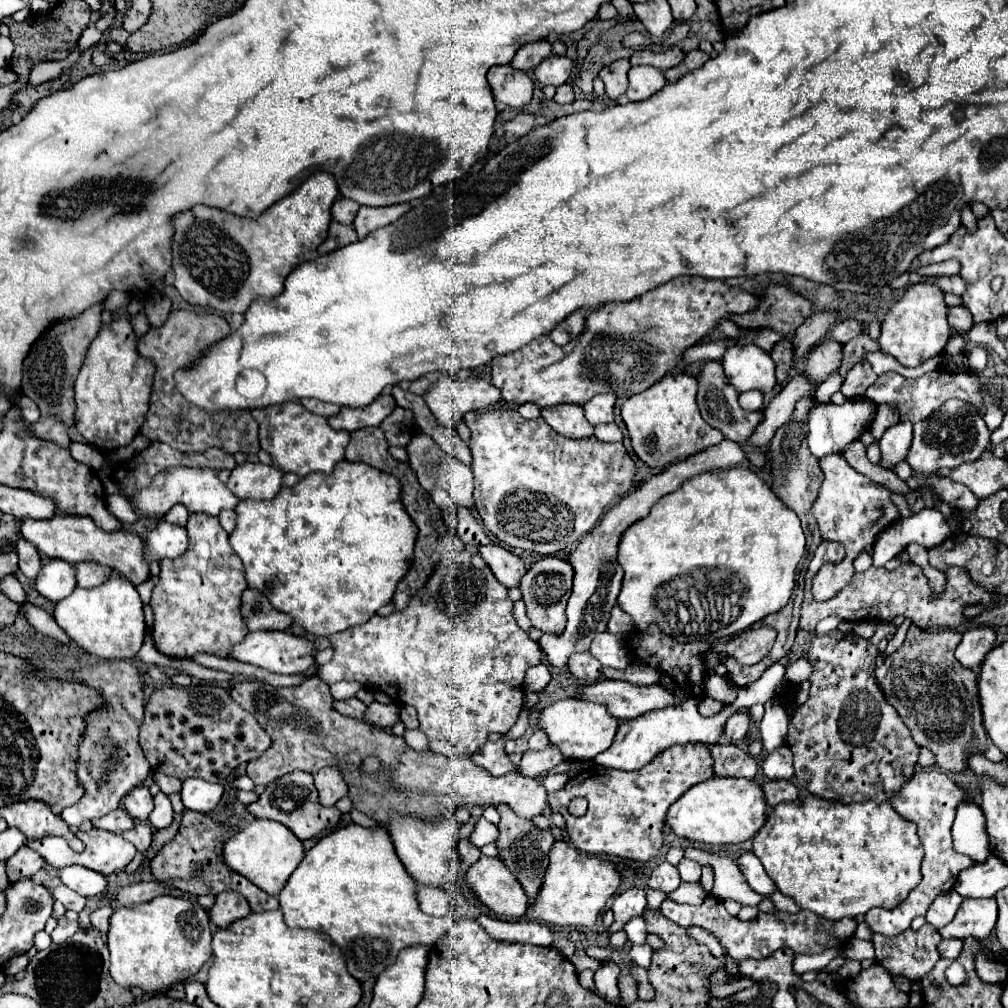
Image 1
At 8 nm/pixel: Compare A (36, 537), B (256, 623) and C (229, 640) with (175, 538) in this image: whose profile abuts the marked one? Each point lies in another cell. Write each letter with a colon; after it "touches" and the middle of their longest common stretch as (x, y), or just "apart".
A: touches (146, 558)
B: apart
C: touches (176, 557)

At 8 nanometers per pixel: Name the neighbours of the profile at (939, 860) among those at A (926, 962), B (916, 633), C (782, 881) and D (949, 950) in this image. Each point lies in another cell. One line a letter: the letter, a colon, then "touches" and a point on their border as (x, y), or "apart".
A: touches (891, 936)
B: touches (944, 771)
C: touches (920, 863)
D: apart

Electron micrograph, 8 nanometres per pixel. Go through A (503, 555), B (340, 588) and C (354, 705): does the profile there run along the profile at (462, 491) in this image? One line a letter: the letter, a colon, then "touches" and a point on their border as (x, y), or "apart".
A: apart
B: apart
C: apart

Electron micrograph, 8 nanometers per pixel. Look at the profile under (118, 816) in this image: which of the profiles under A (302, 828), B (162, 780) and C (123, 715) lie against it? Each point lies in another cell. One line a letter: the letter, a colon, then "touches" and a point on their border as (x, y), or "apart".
A: apart
B: apart
C: touches (105, 814)

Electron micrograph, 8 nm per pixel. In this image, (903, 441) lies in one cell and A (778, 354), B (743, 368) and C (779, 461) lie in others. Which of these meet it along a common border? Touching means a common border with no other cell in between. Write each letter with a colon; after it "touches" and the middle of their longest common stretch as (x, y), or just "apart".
A: apart
B: apart
C: apart

